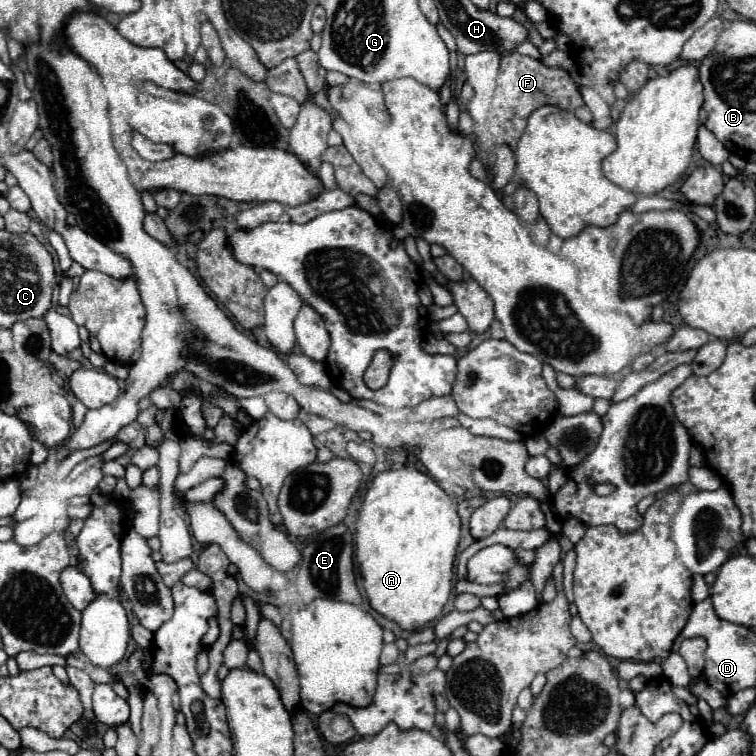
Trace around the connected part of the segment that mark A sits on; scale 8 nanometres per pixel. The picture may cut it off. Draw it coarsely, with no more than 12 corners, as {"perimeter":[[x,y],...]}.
{"perimeter":[[416,467],[382,471],[355,521],[372,609],[410,631],[452,591],[460,517]]}

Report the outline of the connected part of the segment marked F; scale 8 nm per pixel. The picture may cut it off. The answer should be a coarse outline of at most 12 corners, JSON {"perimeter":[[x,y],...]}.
{"perimeter":[[506,53],[488,113],[498,145],[516,149],[542,105],[592,113],[564,69]]}

